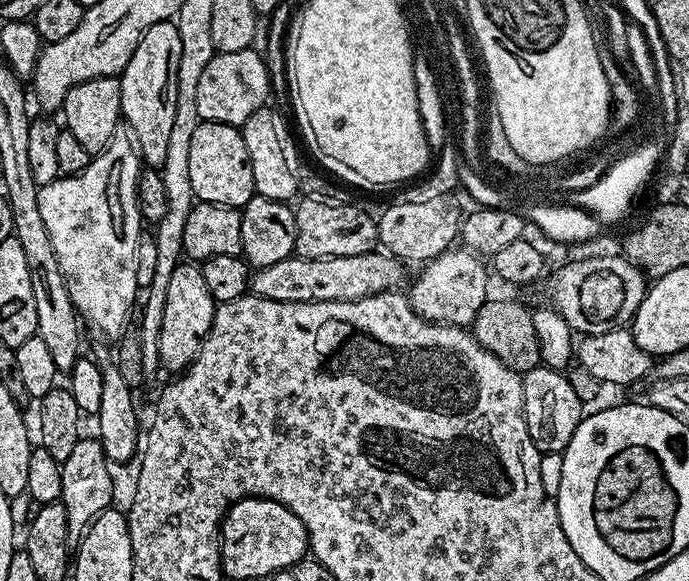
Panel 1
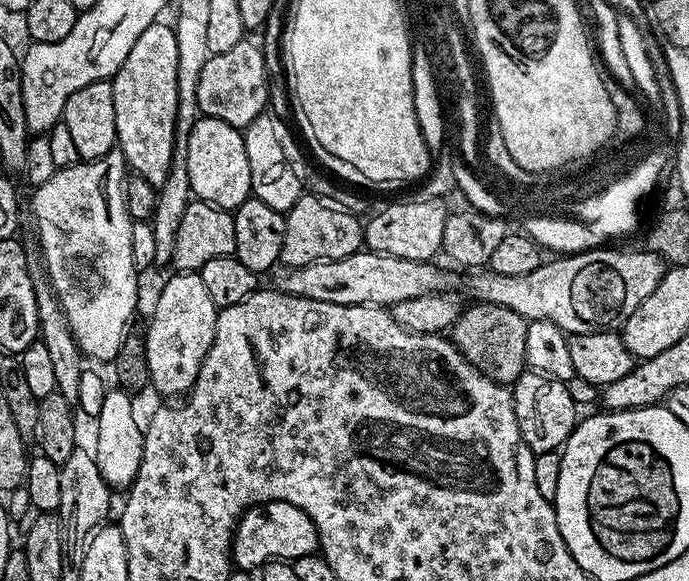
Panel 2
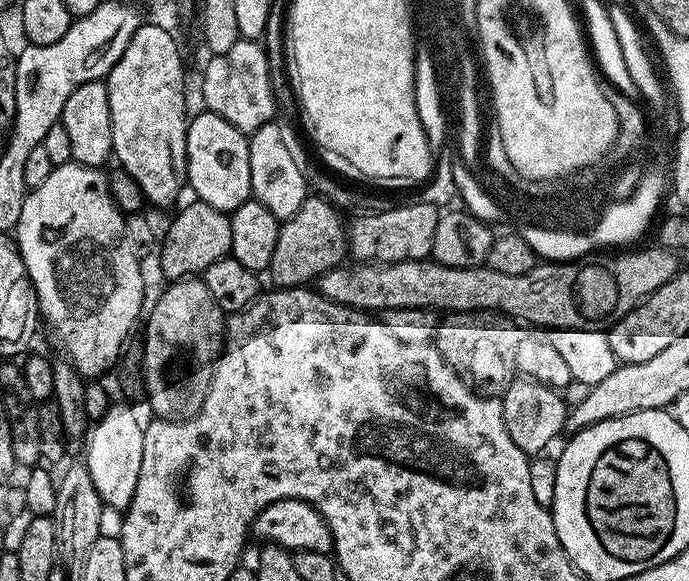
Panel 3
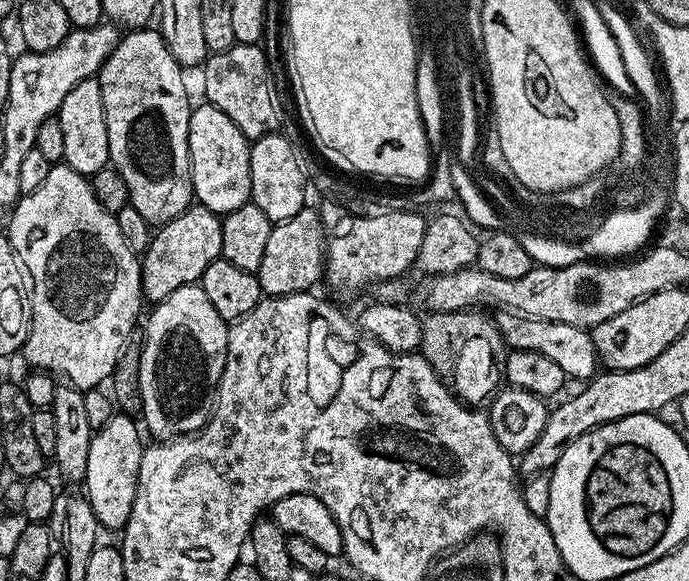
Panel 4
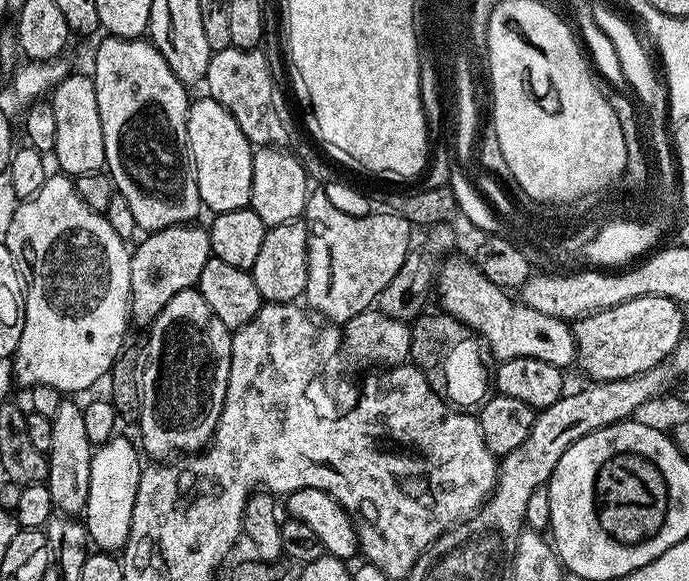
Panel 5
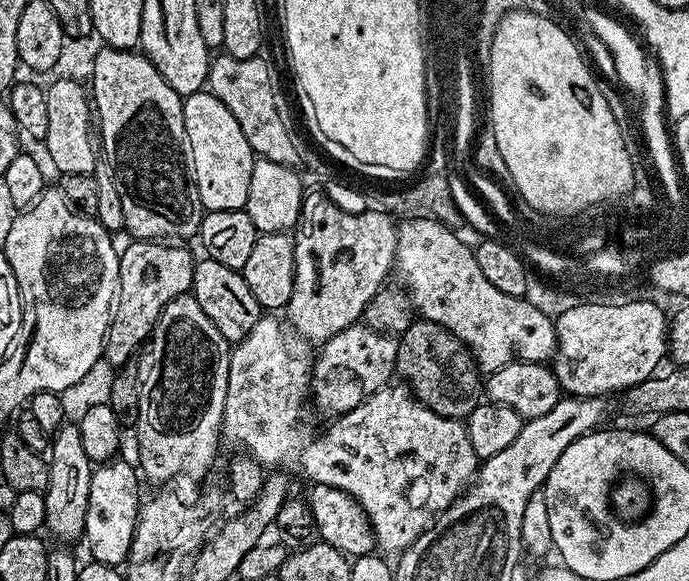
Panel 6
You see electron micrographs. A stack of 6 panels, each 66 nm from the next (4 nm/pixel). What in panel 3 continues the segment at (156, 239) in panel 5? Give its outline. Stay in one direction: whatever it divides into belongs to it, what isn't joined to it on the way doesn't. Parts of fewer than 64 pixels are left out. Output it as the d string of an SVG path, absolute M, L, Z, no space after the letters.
M193 199L191 203L173 218L172 225L165 236L163 233L162 243L158 248L161 272L159 275L168 282L183 280L193 274L203 274L214 262L218 262L232 251L232 222L229 213L220 212L214 206L197 199Z

